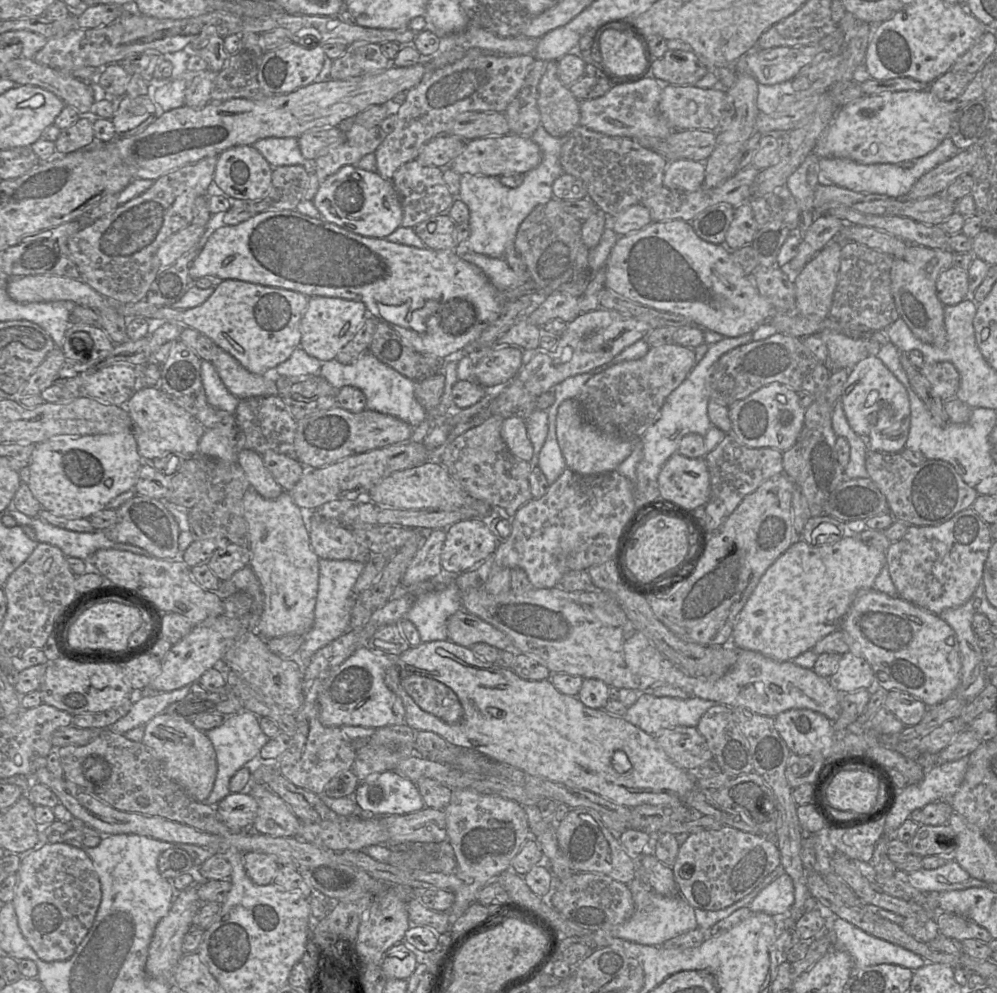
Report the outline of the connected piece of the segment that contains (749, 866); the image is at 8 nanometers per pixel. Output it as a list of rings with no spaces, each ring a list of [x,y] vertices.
[[[723,825],[718,830],[692,833],[680,846],[677,858],[671,868],[678,893],[690,906],[695,909],[716,911],[725,909],[744,898],[779,866],[781,866],[781,856],[773,839]]]

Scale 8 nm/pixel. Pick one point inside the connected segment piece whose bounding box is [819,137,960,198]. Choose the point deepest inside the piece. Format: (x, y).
(889, 179)

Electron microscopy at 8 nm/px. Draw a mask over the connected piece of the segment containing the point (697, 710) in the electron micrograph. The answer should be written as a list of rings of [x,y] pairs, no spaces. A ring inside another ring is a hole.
[[[643,693],[627,709],[623,718],[646,733],[658,737],[675,727],[696,727],[706,711],[716,704],[720,703],[699,697],[680,699]]]

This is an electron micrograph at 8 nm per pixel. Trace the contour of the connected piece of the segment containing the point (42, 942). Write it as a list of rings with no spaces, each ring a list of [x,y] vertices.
[[[67,844],[46,845],[21,859],[11,903],[20,931],[37,956],[46,962],[70,958],[91,928],[102,891],[90,857]]]

